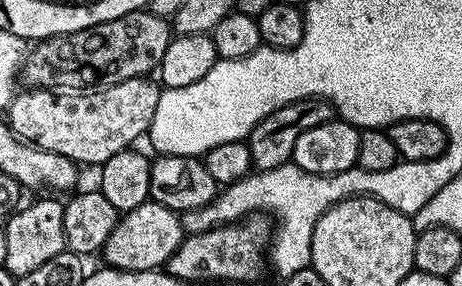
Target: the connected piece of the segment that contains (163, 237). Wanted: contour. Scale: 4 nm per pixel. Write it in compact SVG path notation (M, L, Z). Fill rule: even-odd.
M147 200L140 208L127 210L119 217L100 254L106 257L105 265L116 270L157 270L165 267L166 261L178 251L183 237L181 217L159 202Z

